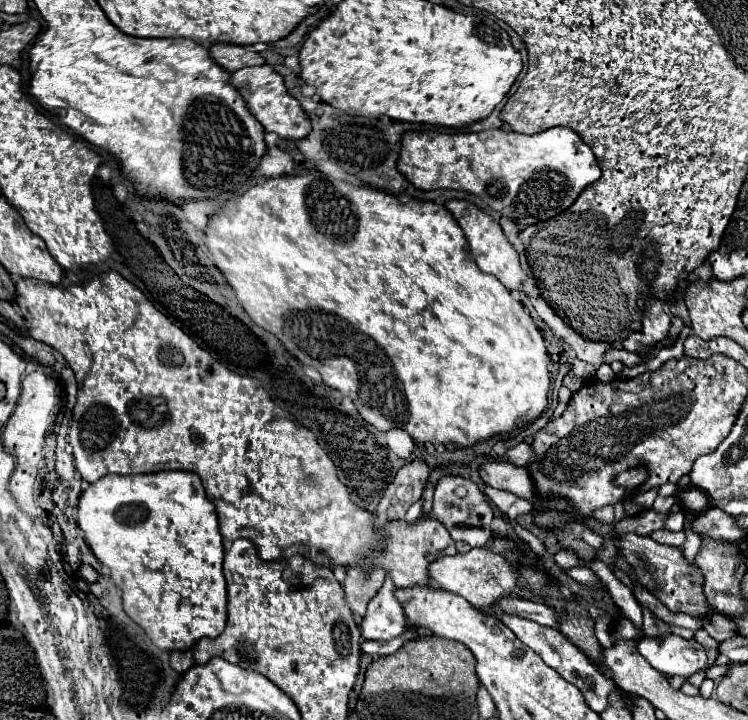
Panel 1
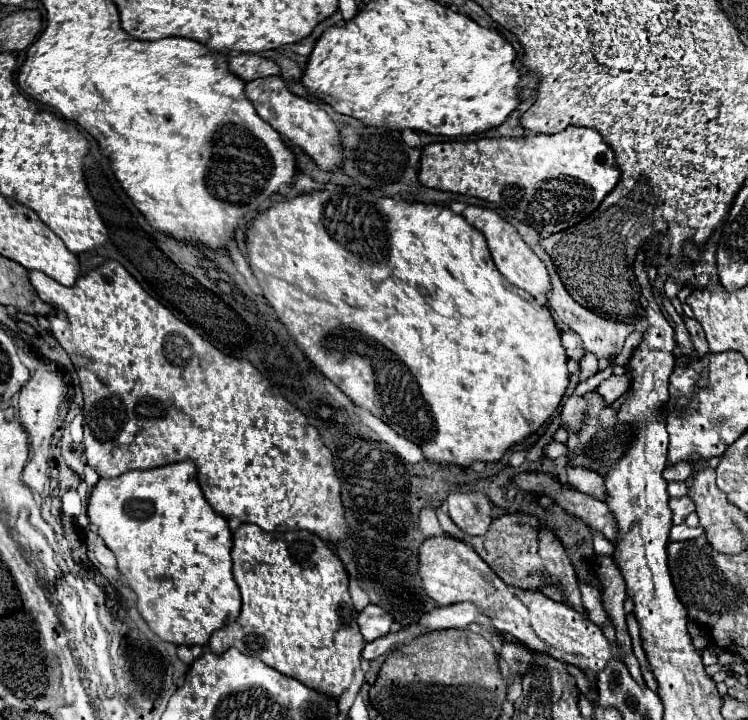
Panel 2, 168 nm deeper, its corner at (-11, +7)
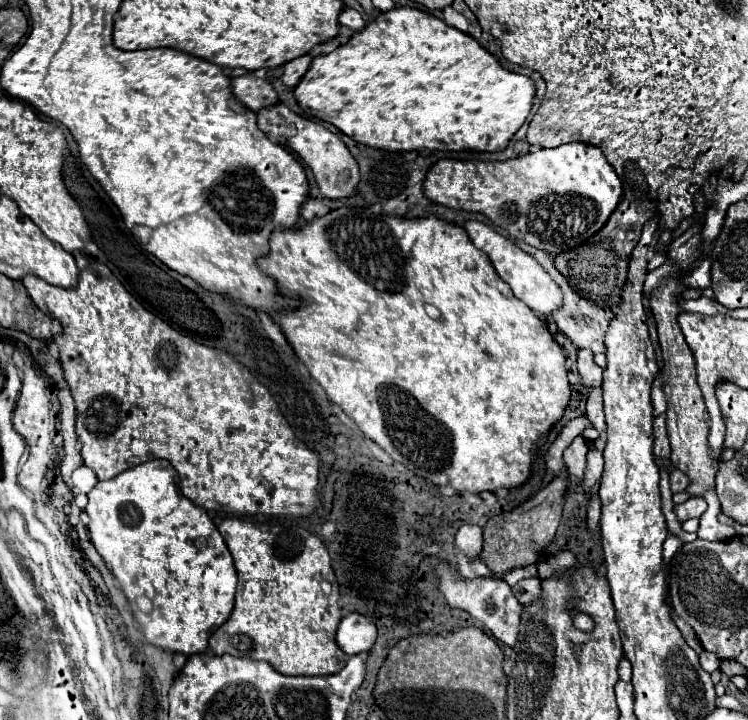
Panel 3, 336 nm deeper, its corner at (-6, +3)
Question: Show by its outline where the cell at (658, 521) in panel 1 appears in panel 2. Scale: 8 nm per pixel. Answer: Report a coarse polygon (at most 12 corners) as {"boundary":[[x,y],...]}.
{"boundary":[[688,496],[670,498],[672,522],[682,524],[696,510]]}

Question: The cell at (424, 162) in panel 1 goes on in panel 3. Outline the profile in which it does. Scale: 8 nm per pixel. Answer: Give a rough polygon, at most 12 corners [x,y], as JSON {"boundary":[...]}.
{"boundary":[[581,142],[507,162],[439,160],[425,196],[547,254],[623,196]]}

